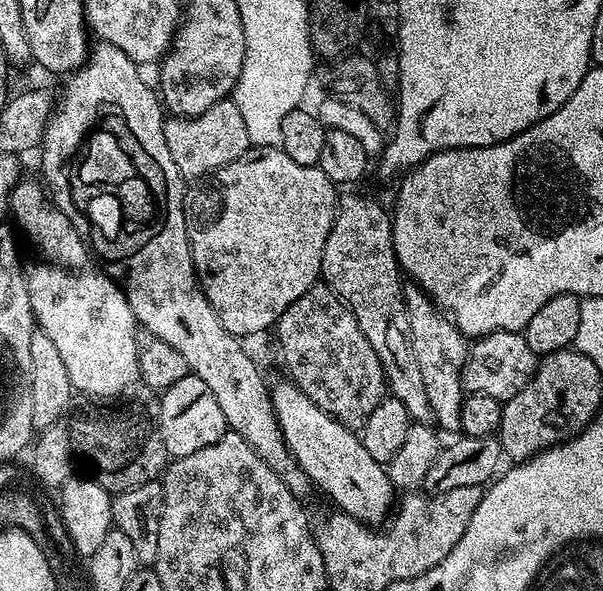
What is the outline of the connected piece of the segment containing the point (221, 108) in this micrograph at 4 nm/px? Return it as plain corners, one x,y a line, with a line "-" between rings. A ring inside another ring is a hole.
234,99
213,103
209,111
201,111
196,117
168,116
163,122
163,130
169,155
173,163
177,163
177,171
191,183
212,176
252,148
249,134
245,132
245,119
241,111
237,111

